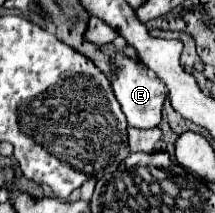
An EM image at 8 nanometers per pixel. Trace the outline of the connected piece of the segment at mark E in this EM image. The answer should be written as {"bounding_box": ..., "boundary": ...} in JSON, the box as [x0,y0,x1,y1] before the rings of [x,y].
{"bounding_box":[110,53,166,129],"boundary":[[[112,53],[110,61],[114,65],[112,75],[116,75],[116,79],[112,81],[112,89],[114,89],[114,95],[118,97],[118,103],[128,119],[128,127],[138,127],[138,129],[156,127],[162,119],[162,105],[166,99],[166,87],[162,85],[162,81],[158,81],[158,77],[150,75],[148,67],[126,57],[124,53]]]}

